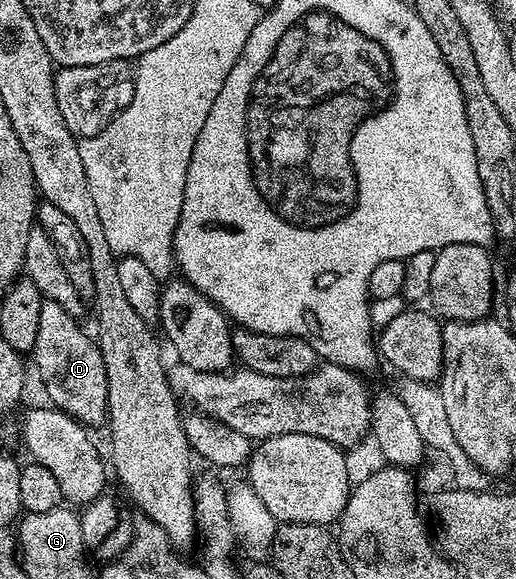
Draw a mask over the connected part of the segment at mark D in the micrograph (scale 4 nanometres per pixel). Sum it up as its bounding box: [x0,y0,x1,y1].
[31,300,108,426]

